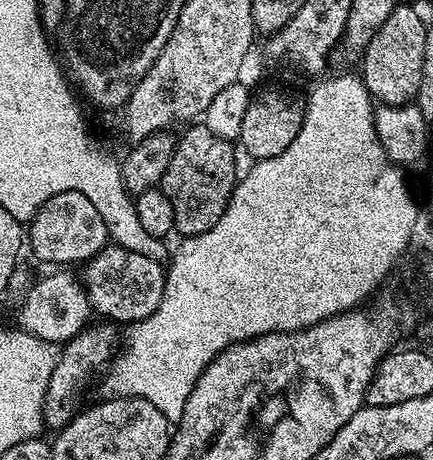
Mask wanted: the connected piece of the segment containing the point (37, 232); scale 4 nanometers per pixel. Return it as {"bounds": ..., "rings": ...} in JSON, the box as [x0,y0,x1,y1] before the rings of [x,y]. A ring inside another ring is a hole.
{"bounds":[26,191,110,265],"rings":[[[67,191],[50,197],[38,209],[38,213],[27,224],[26,243],[44,263],[52,265],[83,265],[92,259],[102,248],[109,246],[110,240],[106,221],[102,221],[98,209],[83,193]]]}

